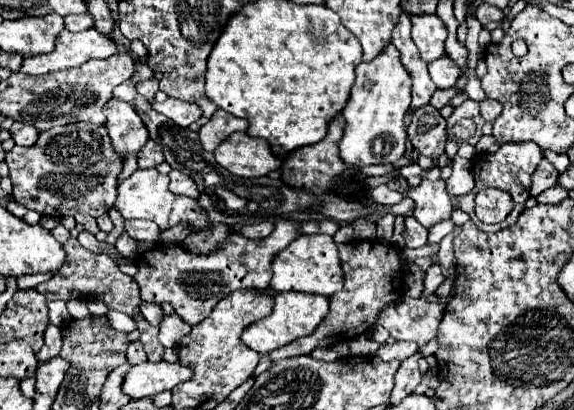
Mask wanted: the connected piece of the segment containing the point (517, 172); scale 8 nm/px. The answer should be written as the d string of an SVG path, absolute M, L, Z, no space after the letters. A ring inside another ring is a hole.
M520 143L520 145L502 145L496 153L490 153L490 155L484 155L480 161L480 165L472 165L472 171L474 171L474 189L472 189L472 195L462 195L460 199L458 199L458 209L462 209L462 211L466 211L468 215L470 215L470 219L472 219L472 223L480 229L480 231L486 231L486 233L494 233L494 231L500 231L500 229L506 229L506 227L510 227L510 225L514 225L516 221L518 221L518 215L524 211L524 205L526 205L526 201L530 199L530 185L532 185L532 181L530 181L530 177L532 177L532 173L536 171L536 167L538 167L538 163L542 161L542 149L538 149L538 145L534 145L534 143ZM486 185L490 185L490 187L498 187L498 189L506 189L510 195L512 195L512 199L514 199L514 209L512 209L512 213L502 221L502 223L496 223L496 225L486 225L486 223L482 223L482 221L478 221L476 219L476 215L474 215L474 193L478 193L478 189L486 189Z

